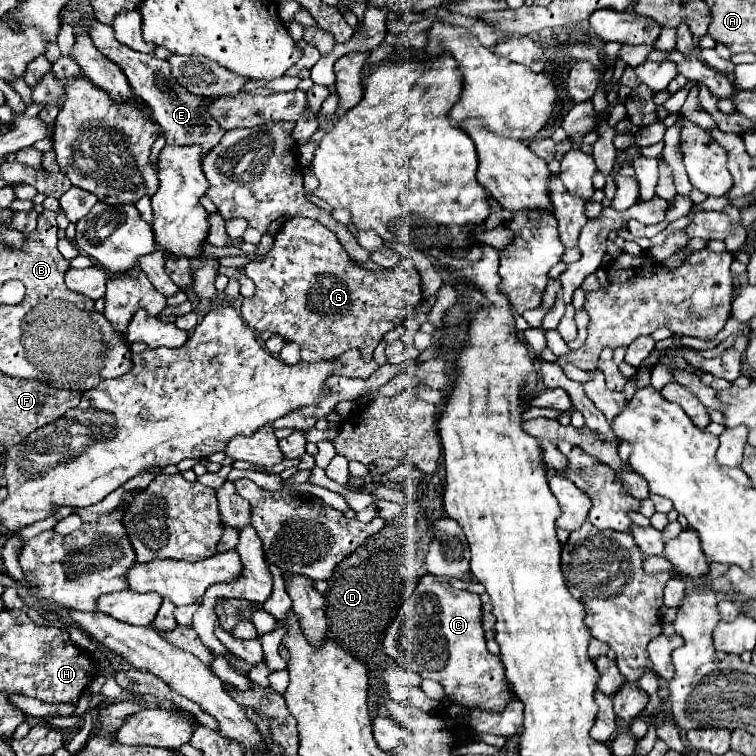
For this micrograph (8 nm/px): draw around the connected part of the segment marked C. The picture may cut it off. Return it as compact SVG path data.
M424 574L386 630L386 656L422 678L440 682L444 692L466 708L480 706L486 710L502 710L512 692L500 658L486 650L484 630L480 626L480 606L478 594L454 590L444 576Z

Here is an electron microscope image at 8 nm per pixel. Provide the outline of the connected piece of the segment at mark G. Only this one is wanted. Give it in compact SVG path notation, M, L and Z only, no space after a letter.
M302 216L286 220L274 236L272 250L262 260L246 264L244 270L256 286L256 294L242 300L242 318L256 332L270 330L288 342L296 342L300 346L300 360L304 362L334 358L352 348L358 348L362 358L372 358L372 352L384 334L412 316L422 302L420 274L410 258L400 260L400 264L390 270L366 270L346 254L334 232L316 220Z

